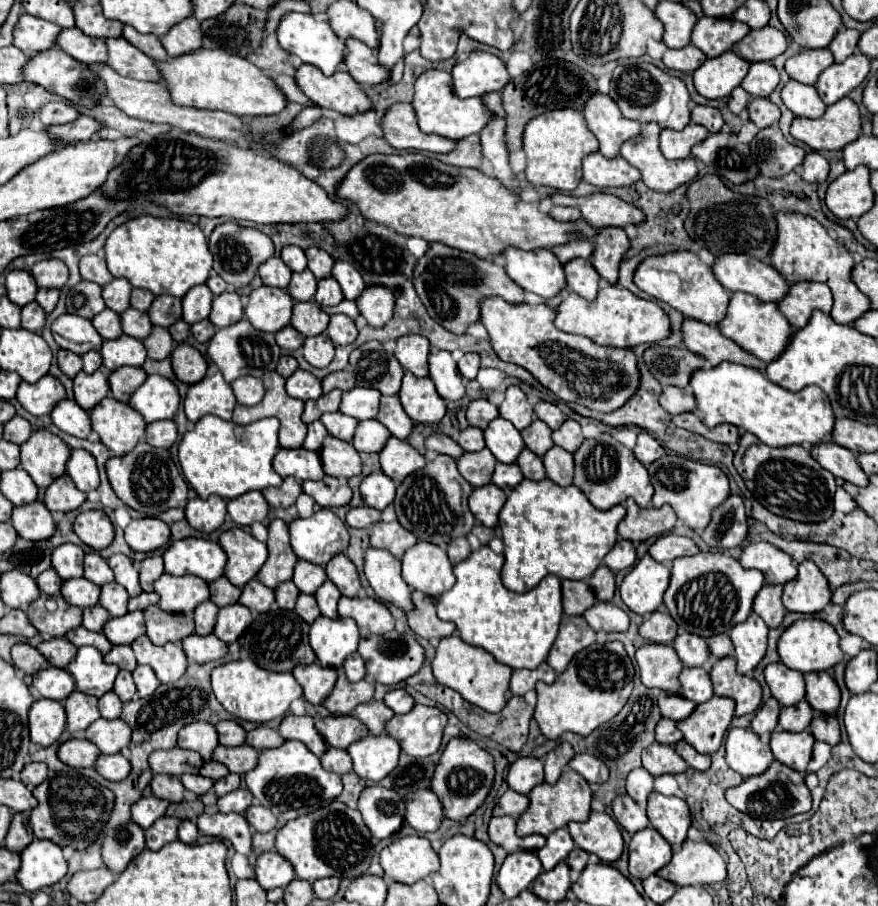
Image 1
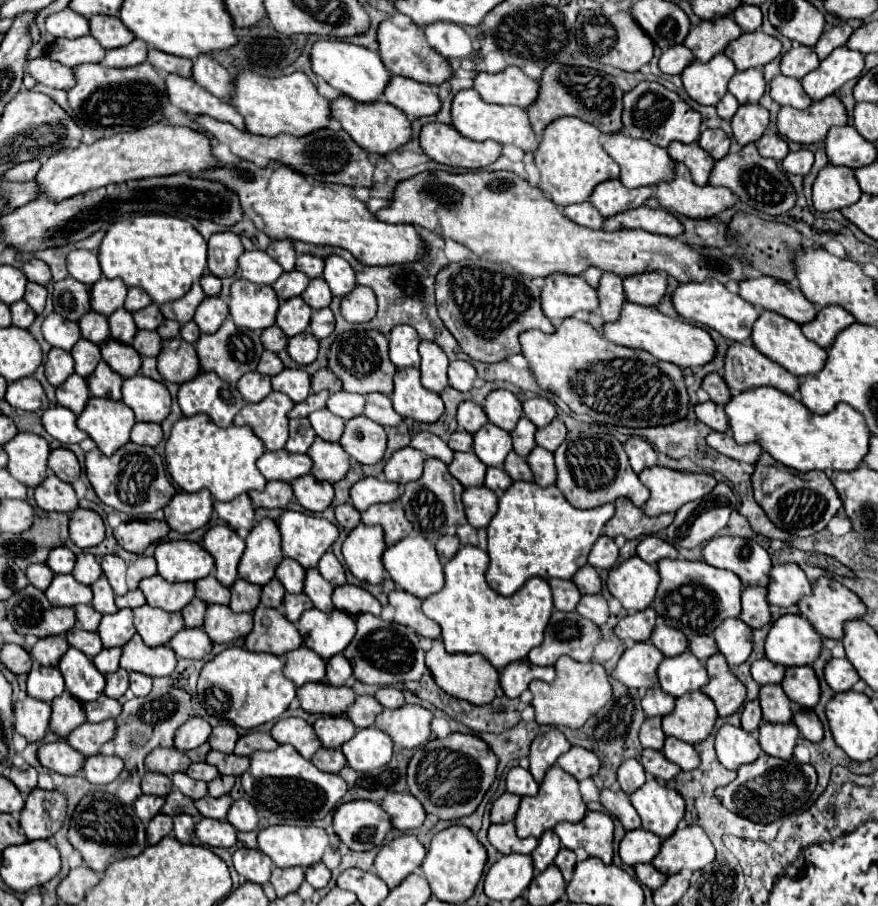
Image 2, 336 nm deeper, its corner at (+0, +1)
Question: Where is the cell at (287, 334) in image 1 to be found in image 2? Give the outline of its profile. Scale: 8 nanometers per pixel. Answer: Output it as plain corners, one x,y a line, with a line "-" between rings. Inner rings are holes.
271,325
267,327
263,333
261,333
261,341
265,345
265,349
273,351
273,353
279,353
287,347
287,335
277,327
277,325

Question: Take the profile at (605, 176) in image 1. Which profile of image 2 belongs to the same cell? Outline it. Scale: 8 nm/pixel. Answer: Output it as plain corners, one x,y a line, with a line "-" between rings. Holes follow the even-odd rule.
615,179
615,181
605,181
603,185
597,185
589,201
607,219
617,213
641,207
649,197
651,197
651,189
627,189
619,179

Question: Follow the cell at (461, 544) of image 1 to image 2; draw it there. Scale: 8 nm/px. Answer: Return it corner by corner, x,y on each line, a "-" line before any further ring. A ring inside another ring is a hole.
443,535
439,537
439,541
435,543
435,549
441,557
441,561
447,561
449,557
453,557
459,549
459,539
457,537
449,537
449,535

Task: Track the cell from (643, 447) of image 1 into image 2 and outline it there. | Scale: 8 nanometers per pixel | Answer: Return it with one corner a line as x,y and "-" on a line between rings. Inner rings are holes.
629,437
625,441
625,453
629,457
629,463
635,473
641,473
647,467
653,467
657,463
655,449
641,437

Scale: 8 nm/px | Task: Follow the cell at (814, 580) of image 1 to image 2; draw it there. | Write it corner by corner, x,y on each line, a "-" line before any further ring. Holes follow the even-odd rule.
795,563
775,565
771,569
771,579
767,585
767,601
769,605
789,607
799,601
799,597
811,593
811,583
805,573

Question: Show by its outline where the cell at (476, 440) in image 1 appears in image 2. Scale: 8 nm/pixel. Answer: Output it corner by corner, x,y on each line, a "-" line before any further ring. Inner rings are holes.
457,429
455,433
451,433
449,447
451,447
453,451
469,451
469,449
471,449
471,441
473,441
473,437
471,437
467,431

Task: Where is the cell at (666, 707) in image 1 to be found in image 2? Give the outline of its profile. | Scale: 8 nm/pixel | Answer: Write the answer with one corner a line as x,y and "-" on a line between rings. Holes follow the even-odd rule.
653,687
653,689
645,691
641,705
643,705
643,711
647,713
647,717
655,717
655,715
665,717
675,707
675,697
663,693
659,687

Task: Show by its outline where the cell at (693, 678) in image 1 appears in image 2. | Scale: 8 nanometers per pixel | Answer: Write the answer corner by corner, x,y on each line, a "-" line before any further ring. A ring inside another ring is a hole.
685,651
677,657
665,657
657,667
657,677
659,687
673,697
697,691
709,681
705,665
699,663
691,651

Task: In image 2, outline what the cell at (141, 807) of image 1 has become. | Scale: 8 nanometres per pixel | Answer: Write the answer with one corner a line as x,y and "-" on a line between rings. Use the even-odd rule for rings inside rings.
141,795
135,801
135,813
143,823
149,823
163,807
165,799
163,797
155,797
155,795

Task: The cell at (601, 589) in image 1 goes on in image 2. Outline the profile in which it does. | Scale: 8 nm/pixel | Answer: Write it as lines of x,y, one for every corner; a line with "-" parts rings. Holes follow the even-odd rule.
583,565
583,569
579,569
579,573
575,573
571,581
577,585
581,593
599,593
601,591
601,579
591,565

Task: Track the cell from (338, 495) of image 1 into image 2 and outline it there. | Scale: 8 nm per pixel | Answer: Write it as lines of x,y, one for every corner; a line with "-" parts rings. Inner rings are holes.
303,475
291,481
297,503
313,513
325,511
333,501
333,485
327,481
317,481
311,475

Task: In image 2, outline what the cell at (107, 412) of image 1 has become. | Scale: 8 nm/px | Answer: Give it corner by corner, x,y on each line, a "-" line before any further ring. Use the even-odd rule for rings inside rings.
95,399
87,401
87,407
77,417
77,427
83,429
105,455
113,455
129,441
129,433
135,425
135,417
123,401

